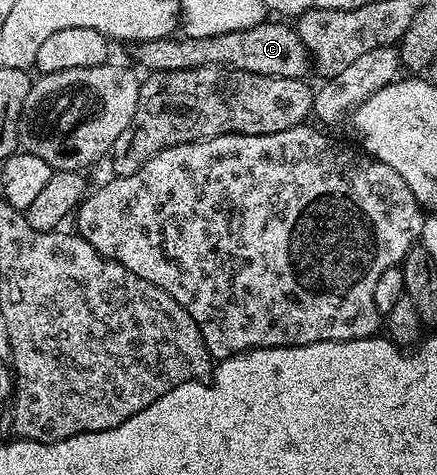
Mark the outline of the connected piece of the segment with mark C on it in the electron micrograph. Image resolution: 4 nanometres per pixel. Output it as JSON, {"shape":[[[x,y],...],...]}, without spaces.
{"shape":[[[266,19],[255,27],[227,31],[223,35],[210,37],[174,35],[163,39],[138,41],[132,49],[134,59],[149,73],[183,71],[198,69],[204,65],[215,65],[227,69],[242,69],[255,75],[301,79],[306,76],[304,73],[310,72],[311,69],[309,52],[307,47],[303,47],[303,39],[299,39],[296,28],[277,19]]]}

